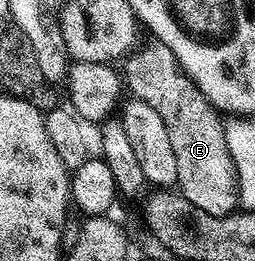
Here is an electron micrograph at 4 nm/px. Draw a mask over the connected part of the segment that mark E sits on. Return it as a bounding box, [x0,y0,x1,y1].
[123,39,238,217]

